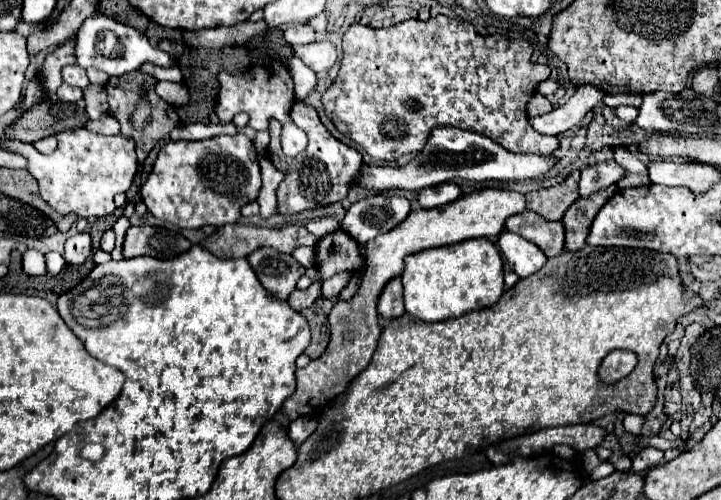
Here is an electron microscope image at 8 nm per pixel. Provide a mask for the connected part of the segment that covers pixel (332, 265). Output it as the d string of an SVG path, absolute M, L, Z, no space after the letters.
M336 230L320 238L314 246L314 266L316 266L316 278L302 276L298 280L298 288L308 288L312 282L324 282L334 274L360 274L364 268L364 258L360 252L360 244L350 238L350 234Z

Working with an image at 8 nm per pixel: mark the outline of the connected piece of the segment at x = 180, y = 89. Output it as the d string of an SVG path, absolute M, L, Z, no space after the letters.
M156 82L156 94L172 106L184 106L188 102L188 88L176 82Z

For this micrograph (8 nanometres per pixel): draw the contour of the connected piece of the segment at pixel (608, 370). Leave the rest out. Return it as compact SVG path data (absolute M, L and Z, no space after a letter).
M614 350L602 360L600 378L604 382L608 382L608 384L618 382L620 378L628 376L636 368L636 362L638 362L638 356L634 352L630 352L630 350Z

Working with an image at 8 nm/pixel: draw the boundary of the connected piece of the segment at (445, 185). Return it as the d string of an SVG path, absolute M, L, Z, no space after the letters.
M442 182L438 186L430 186L426 190L418 192L418 202L422 208L436 208L444 206L448 202L454 202L462 194L460 186L454 182Z

